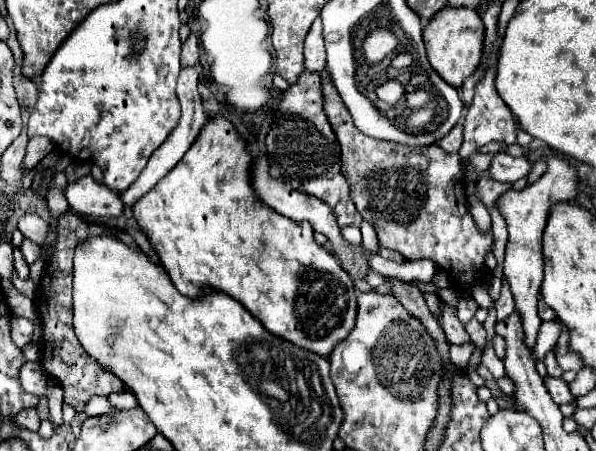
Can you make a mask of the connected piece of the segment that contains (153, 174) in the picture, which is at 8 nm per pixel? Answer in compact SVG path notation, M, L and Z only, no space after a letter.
M194 65L194 67L184 67L182 71L180 71L180 77L178 77L178 87L176 87L176 93L178 93L178 99L180 99L180 105L182 105L182 117L180 117L180 123L178 123L178 127L170 133L170 137L166 139L166 143L162 143L162 147L158 147L156 151L154 151L154 155L150 157L150 161L148 161L148 167L142 171L142 175L140 175L140 179L130 187L130 189L126 189L124 193L122 193L122 201L126 203L126 205L134 205L136 203L136 199L140 197L140 187L144 189L144 191L148 191L148 189L152 189L178 161L180 161L180 157L190 149L190 145L194 143L194 139L198 137L198 133L200 133L200 129L204 127L204 123L208 121L208 117L206 117L206 113L204 113L204 107L202 107L202 99L200 99L200 93L198 93L198 77L200 77L200 71L202 71L202 67L200 65Z

